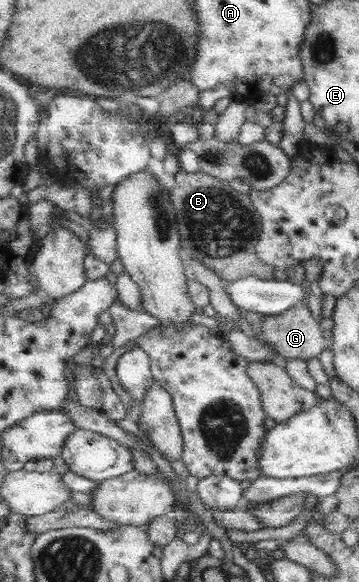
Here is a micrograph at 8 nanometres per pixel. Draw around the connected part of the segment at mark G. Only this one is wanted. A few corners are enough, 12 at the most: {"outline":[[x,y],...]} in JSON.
{"outline":[[307,304],[259,326],[283,360],[319,357],[324,329]]}

